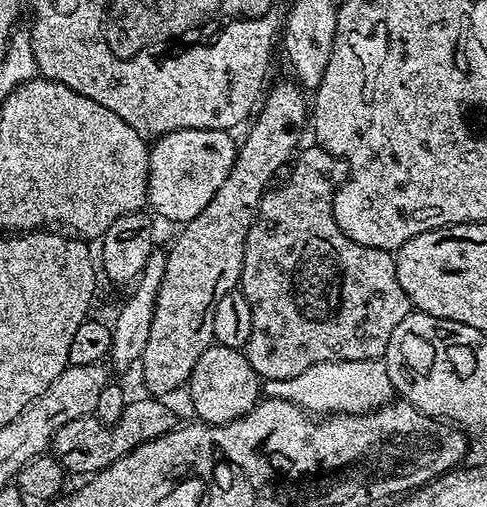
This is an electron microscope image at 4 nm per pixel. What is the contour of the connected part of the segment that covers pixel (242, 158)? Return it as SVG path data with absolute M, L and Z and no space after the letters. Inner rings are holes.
M290 83L279 84L266 93L253 123L246 129L247 137L238 145L235 165L229 178L225 178L225 186L213 194L213 202L197 218L178 229L179 237L166 249L165 278L155 299L149 342L145 342L141 361L143 384L152 397L166 397L166 392L175 392L190 381L197 358L214 341L213 310L217 310L217 302L240 287L243 251L255 211L274 171L292 163L300 147L303 123L309 120L309 100L303 97L304 89Z

